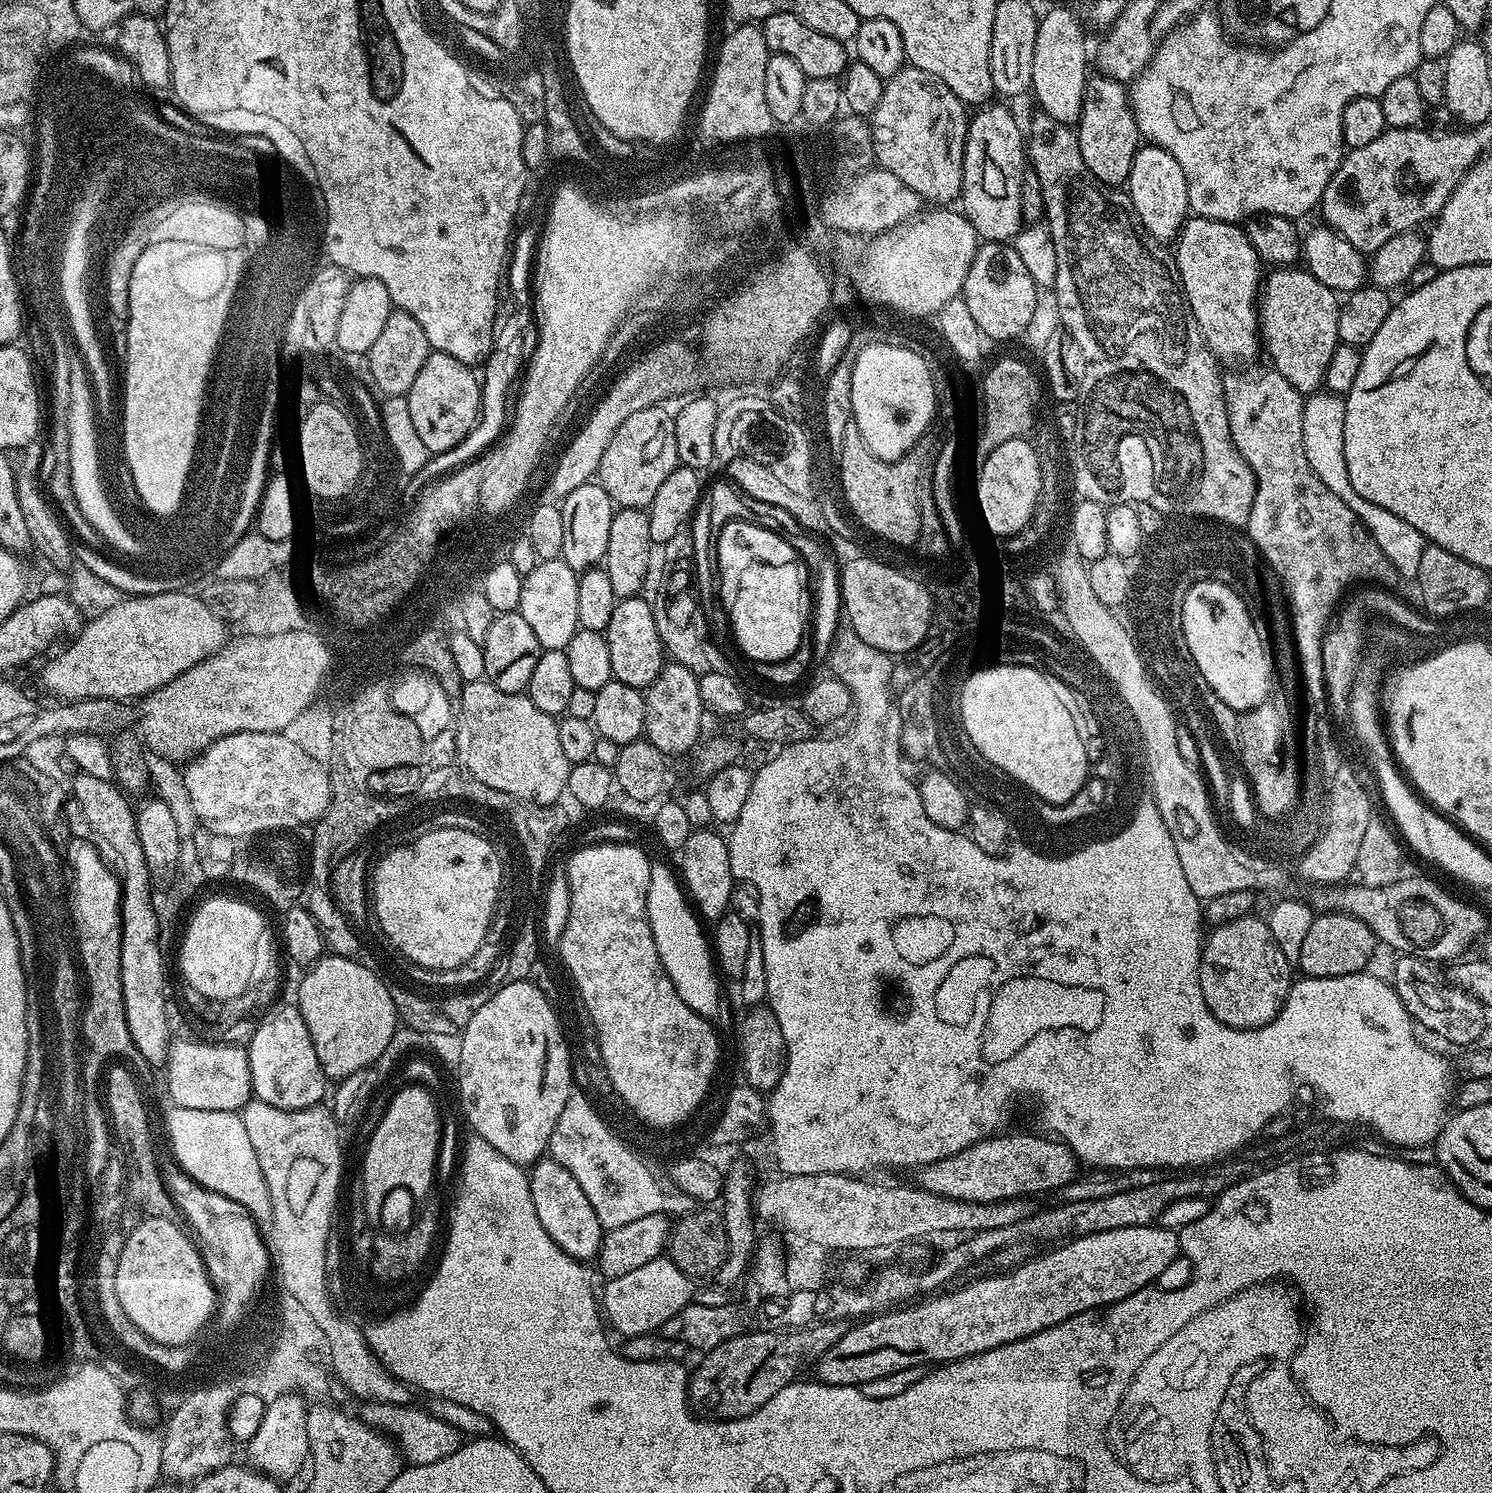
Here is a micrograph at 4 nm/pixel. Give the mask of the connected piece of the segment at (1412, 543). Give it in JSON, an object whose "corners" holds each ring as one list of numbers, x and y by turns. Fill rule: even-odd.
{"corners":[[1321,390,1311,393,1305,399,1302,410,1302,446,1306,454,1306,462,1310,462,1310,470,1314,470,1314,474,1318,474,1320,481,1330,490,1334,490,1334,494,1338,494,1338,498,1342,498,1342,502,1346,502,1350,510,1354,510,1354,514,1364,523,1366,531,1374,538,1374,542,1381,544,1382,554,1390,558,1390,566,1394,566,1397,577,1404,579,1405,576,1409,582,1415,581,1418,574,1418,560,1422,551,1421,541,1415,535,1409,534,1412,532,1410,522,1402,522,1398,514,1390,514,1390,510,1382,510,1382,506,1374,506,1374,502,1366,502,1366,498,1362,498,1362,494,1358,494,1354,486,1350,486,1350,474,1344,453,1345,430,1344,397,1334,392],[1376,524,1388,524,1388,529,1379,528]]}

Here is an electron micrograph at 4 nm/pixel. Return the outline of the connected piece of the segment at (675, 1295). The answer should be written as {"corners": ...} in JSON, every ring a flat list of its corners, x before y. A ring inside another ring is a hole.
{"corners":[[667,1258,646,1262,646,1266,638,1266,638,1270,630,1270,630,1274,611,1277,605,1284,608,1285,604,1288,604,1297,598,1300,603,1319,613,1333,621,1332,624,1338,644,1336,663,1329,663,1324,684,1307,685,1311,693,1299,689,1277]]}

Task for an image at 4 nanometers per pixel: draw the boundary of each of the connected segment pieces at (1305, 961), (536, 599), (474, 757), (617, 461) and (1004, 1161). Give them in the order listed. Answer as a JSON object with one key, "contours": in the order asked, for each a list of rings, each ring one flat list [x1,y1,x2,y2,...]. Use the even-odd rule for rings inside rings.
{"contours":[[[1320,912,1313,915,1310,930,1302,933,1300,947,1300,968,1305,977,1338,978,1346,974,1363,972,1368,967,1371,955,1377,946,1376,935,1366,922,1345,912]],[[561,558,542,560,536,563,534,570,523,577,524,585,520,595,519,612,522,618,534,630,541,649,567,649,570,638,580,628,578,622,578,573]],[[485,679,465,683,458,701,462,704,462,710,455,717,455,721,460,723,460,752,471,765,472,771,481,780,497,788,504,788,504,791,536,800,552,800,561,784,565,784,565,767,569,764,558,739,557,717,538,710,527,694,506,694]],[[664,406,643,408,630,414,630,418,618,426,614,438,610,438,610,446,606,446,602,454,598,482,606,494,610,494,613,505,646,510,654,502,654,494,658,494,662,482,670,478,679,464,673,413,667,412]],[[1028,1132,1004,1135,979,1140,950,1158,917,1167,915,1183,930,1194,942,1195,947,1199,996,1203,999,1200,1031,1198,1039,1192,1055,1193,1076,1179,1078,1161,1067,1144,1047,1135,1031,1136]]]}

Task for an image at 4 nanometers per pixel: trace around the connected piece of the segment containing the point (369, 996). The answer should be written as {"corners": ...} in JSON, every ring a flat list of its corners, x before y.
{"corners":[[339,954,321,955,315,964,300,980,300,989,296,992,295,1007,300,1009,306,1022,306,1030,310,1030,310,1038,314,1042,314,1050,318,1054,318,1062,322,1066,325,1077,329,1081,339,1082,350,1078,355,1071,363,1068,371,1069,379,1061,384,1045,392,1037,392,1004,389,1003,384,984,372,968,358,968,348,964]]}

